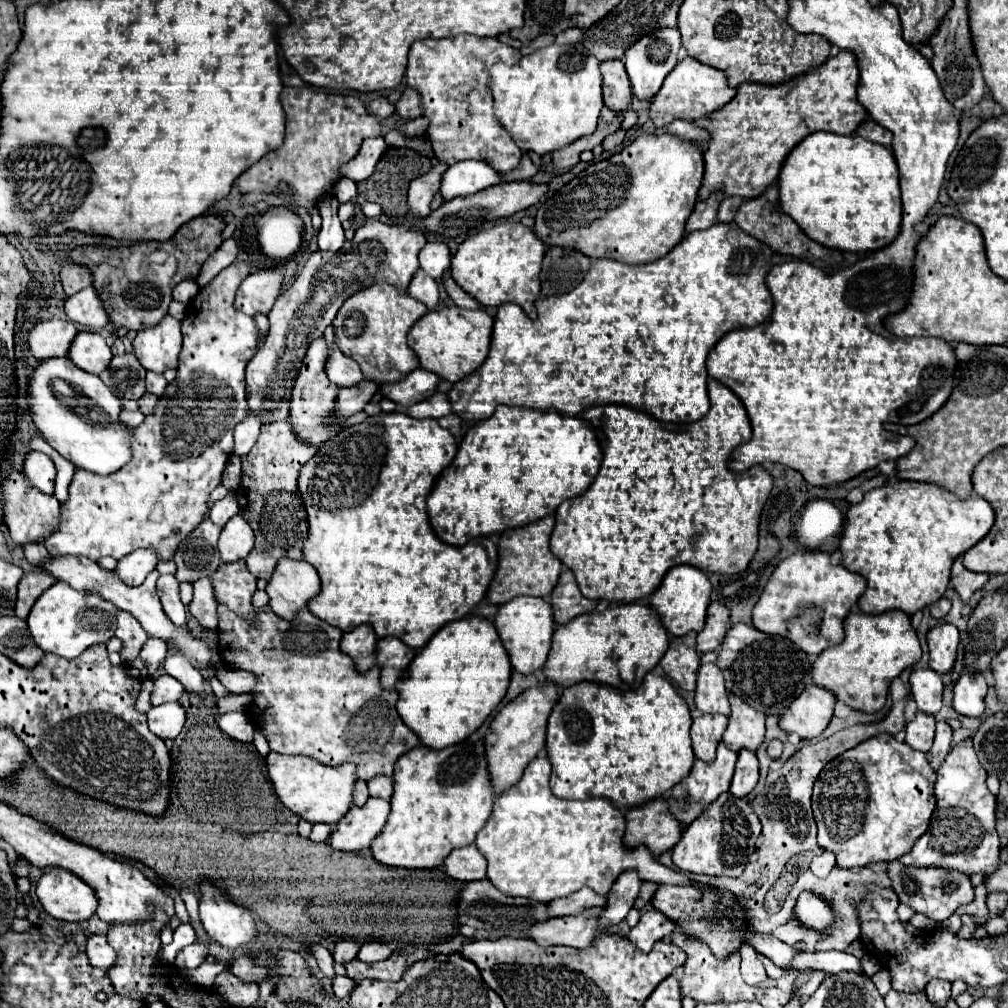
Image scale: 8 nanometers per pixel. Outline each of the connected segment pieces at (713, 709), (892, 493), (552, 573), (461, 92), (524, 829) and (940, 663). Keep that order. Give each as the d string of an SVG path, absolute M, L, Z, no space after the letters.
M702 664L698 670L698 678L696 678L698 686L696 686L696 696L694 696L694 704L702 714L724 714L730 716L730 704L728 704L728 696L726 696L726 686L724 686L724 678L722 672L718 670L716 664Z
M898 480L896 484L890 484L890 486L880 486L880 488L874 488L870 492L864 494L864 500L860 504L854 504L850 506L848 514L846 514L846 524L844 524L844 532L842 532L842 538L840 538L840 552L842 552L842 566L848 568L850 572L856 572L860 576L866 578L866 592L860 596L858 600L858 608L864 612L864 614L884 614L886 610L902 610L906 612L908 616L912 616L914 612L934 604L936 600L940 600L948 588L948 582L950 582L950 566L952 562L962 556L966 550L970 550L976 542L980 542L992 528L994 524L994 510L992 506L986 502L982 497L977 494L972 494L967 500L959 500L948 492L946 488L942 486L936 486L936 484L924 484L924 482L910 482L910 480Z
M546 516L522 528L504 530L498 540L498 570L486 592L490 604L506 604L516 596L546 598L560 576L562 562L550 552L550 534L554 528L554 516Z
M456 36L444 40L418 40L410 48L406 82L422 94L424 116L430 120L428 132L434 154L448 166L460 160L482 160L500 174L518 166L522 150L494 118L492 98L488 94L490 66L496 62L516 64L522 58L518 50L496 38Z
M534 758L528 764L522 780L496 798L492 816L488 818L488 822L484 824L484 828L478 832L474 840L476 848L488 862L488 880L498 890L510 896L522 896L536 902L550 902L558 896L574 894L584 886L592 888L596 894L608 894L614 880L626 870L636 870L640 880L648 880L656 884L676 884L676 886L688 884L688 876L684 872L674 872L658 864L656 858L648 850L644 850L644 846L634 850L624 848L624 842L622 842L624 826L626 826L624 814L618 812L618 808L614 808L608 800L604 798L560 800L552 794L548 786L548 778L550 778L548 758Z
M938 624L930 628L926 640L928 640L928 650L930 650L930 668L938 674L950 672L954 666L956 648L960 642L958 628L952 624Z

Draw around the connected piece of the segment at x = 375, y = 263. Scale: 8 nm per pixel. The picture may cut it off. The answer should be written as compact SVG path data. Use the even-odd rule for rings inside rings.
M368 220L356 230L354 240L346 242L344 250L310 254L300 276L270 310L270 334L246 366L246 398L250 410L254 410L264 424L288 418L290 390L298 376L298 366L302 366L306 356L308 344L324 334L342 302L354 292L382 280L404 294L410 278L420 268L418 252L424 244L426 238L422 230L406 224L382 224L378 220Z

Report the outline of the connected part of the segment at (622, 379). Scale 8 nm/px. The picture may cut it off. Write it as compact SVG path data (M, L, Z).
M716 222L714 226L706 228L706 230L696 230L690 232L674 250L670 250L664 258L650 262L650 264L642 264L642 266L630 266L630 264L622 264L610 258L602 258L602 260L592 260L592 266L588 270L588 274L584 276L584 280L578 284L578 288L574 288L568 294L560 294L554 298L540 298L538 300L538 318L530 320L522 308L518 304L502 304L494 316L494 330L492 330L492 346L490 346L490 354L486 358L486 362L472 374L468 374L466 378L462 378L460 382L456 382L452 386L452 390L448 392L448 400L452 404L452 412L466 422L468 426L474 426L486 418L490 418L496 410L496 406L506 404L506 406L518 406L518 408L530 408L530 410L558 410L562 414L568 416L578 416L584 410L592 408L592 406L606 406L606 404L620 404L620 406L632 406L638 408L646 414L650 414L652 418L660 420L660 422L674 422L674 424L690 424L696 422L698 418L702 418L708 408L710 408L710 400L708 400L708 390L706 390L706 356L708 352L714 348L714 344L728 332L736 330L736 328L752 328L762 324L770 312L772 312L772 296L764 284L766 272L768 272L768 262L770 262L770 254L772 250L758 242L754 236L738 230L738 226L734 222L730 224L722 224Z

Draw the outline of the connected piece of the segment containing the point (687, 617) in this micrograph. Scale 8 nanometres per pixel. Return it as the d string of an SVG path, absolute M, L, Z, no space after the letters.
M674 566L674 570L668 570L658 590L650 596L648 606L654 608L656 616L660 618L668 634L684 636L690 630L694 632L702 630L706 620L706 606L710 604L710 594L712 594L712 584L702 570L694 566Z

